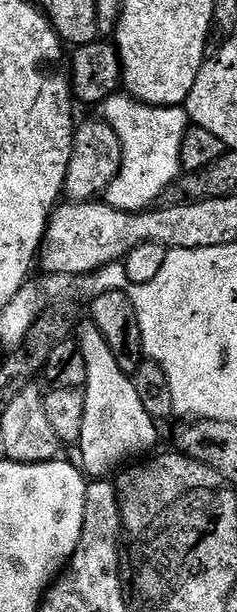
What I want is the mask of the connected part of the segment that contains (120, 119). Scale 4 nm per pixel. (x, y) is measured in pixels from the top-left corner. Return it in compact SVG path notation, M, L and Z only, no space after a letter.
M124 91L112 93L99 106L100 120L110 125L118 136L127 160L124 172L118 175L103 193L104 200L113 209L141 211L162 200L163 194L183 170L179 163L179 147L183 147L183 135L191 127L189 114L182 106L159 107L137 101Z

